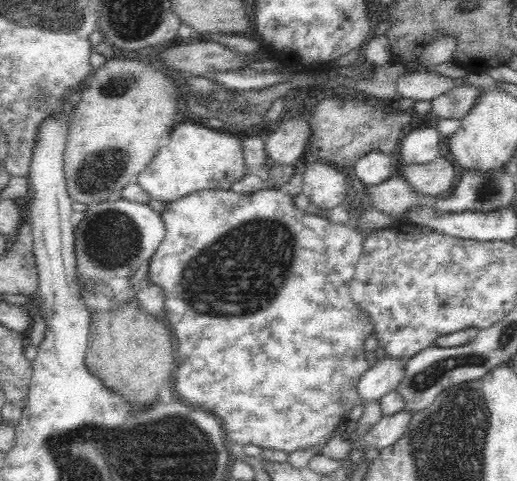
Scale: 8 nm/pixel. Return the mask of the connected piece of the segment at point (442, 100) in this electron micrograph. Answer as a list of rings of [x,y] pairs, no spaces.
[[[466,84],[451,88],[430,101],[431,115],[438,119],[455,118],[460,121],[476,104],[476,96],[480,93],[478,87]]]

